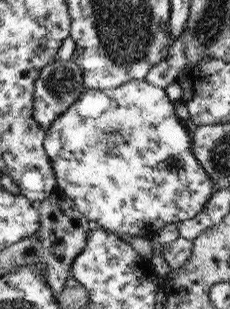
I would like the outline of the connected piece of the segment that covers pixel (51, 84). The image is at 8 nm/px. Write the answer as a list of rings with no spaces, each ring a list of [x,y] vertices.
[[[72,59],[50,63],[40,71],[35,87],[35,118],[45,130],[87,89],[84,72]]]

